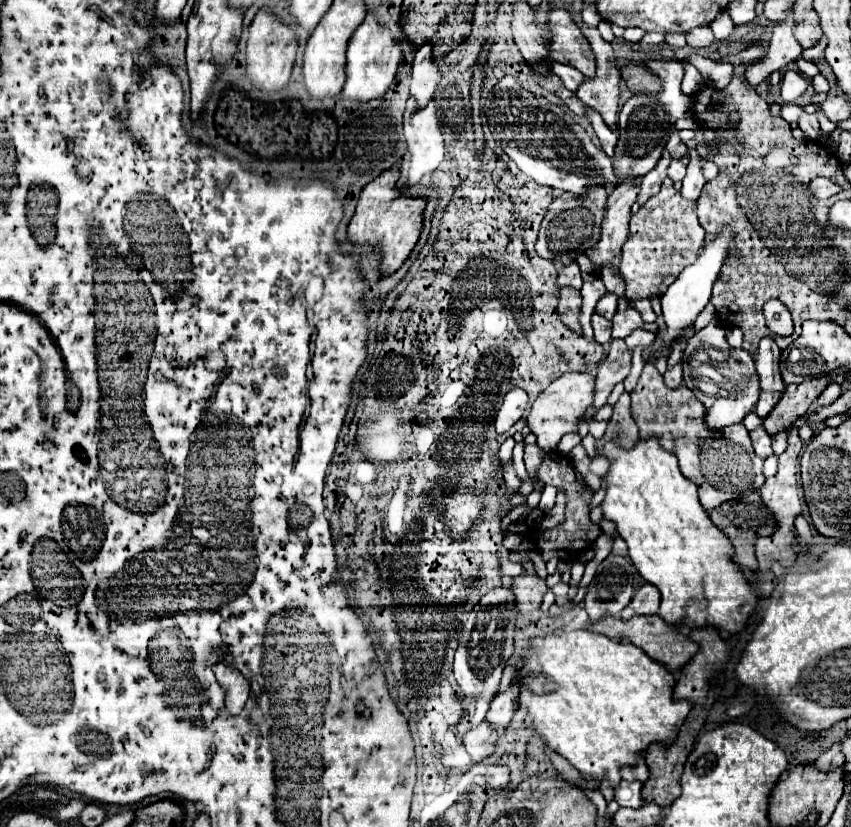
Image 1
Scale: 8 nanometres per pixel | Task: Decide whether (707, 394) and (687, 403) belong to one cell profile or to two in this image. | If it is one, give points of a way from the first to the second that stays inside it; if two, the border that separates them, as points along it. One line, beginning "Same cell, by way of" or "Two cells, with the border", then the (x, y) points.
Two cells, with the border (684, 384), (706, 406), (705, 425), (708, 428), (711, 428), (713, 431), (720, 431), (720, 428), (730, 427), (731, 425), (743, 422)

